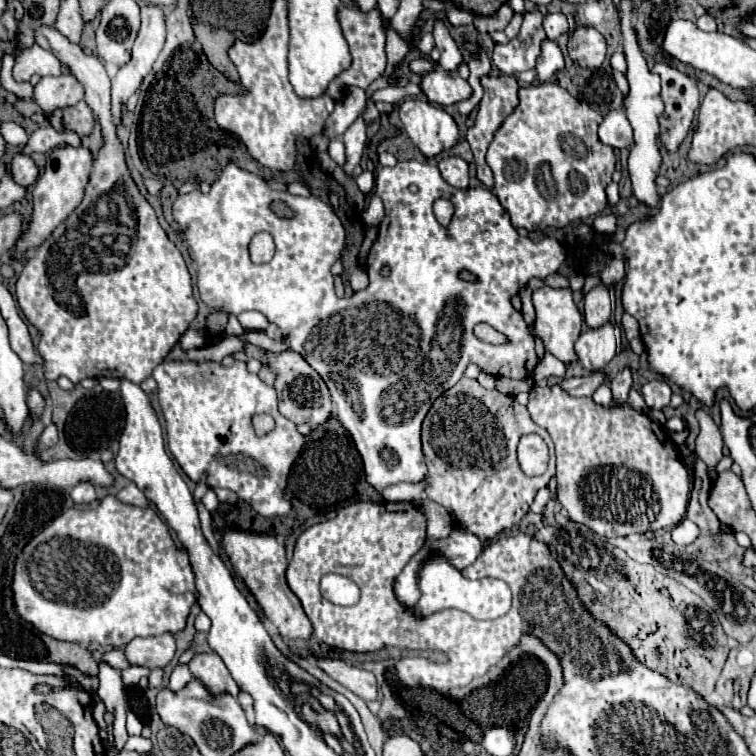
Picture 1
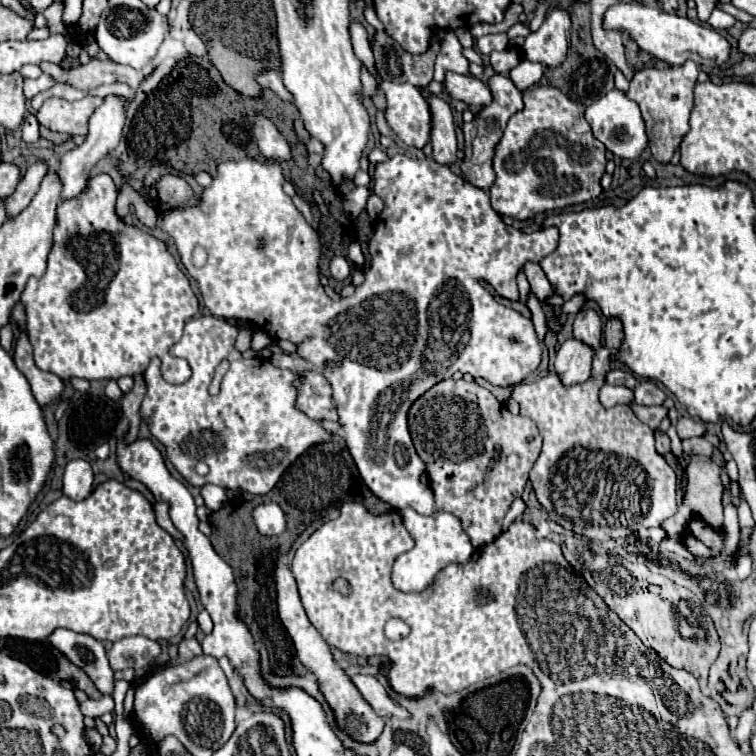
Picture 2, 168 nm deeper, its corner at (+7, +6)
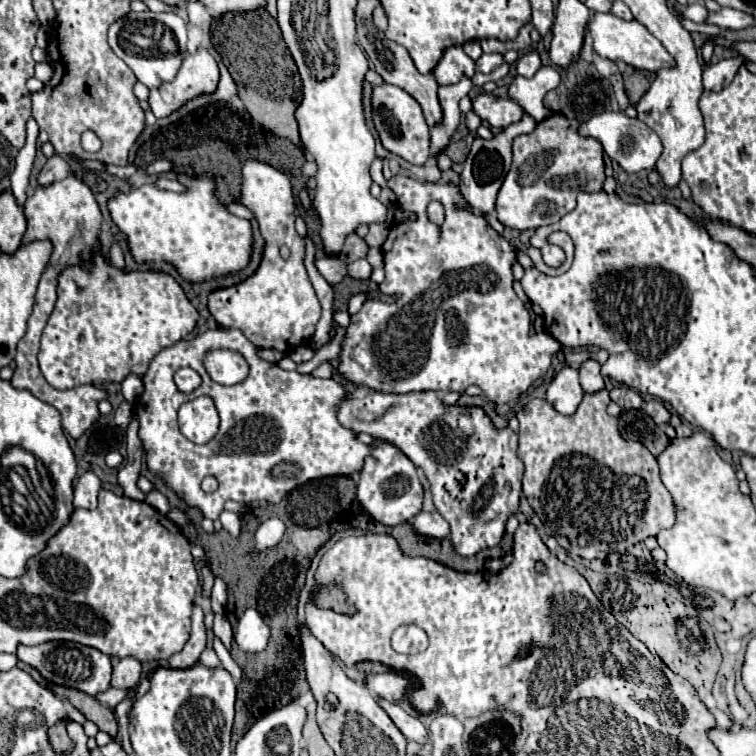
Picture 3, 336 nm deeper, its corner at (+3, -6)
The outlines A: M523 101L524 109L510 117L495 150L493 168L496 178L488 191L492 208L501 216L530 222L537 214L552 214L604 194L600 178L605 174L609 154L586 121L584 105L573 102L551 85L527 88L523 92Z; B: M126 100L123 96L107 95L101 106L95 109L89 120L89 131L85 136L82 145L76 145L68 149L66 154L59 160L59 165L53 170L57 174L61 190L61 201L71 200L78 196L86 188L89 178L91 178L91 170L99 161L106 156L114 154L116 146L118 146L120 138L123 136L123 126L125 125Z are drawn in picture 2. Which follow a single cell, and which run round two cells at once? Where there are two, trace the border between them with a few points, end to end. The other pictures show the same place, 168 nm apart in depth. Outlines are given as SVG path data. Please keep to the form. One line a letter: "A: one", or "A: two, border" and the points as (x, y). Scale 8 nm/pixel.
A: one
B: one

